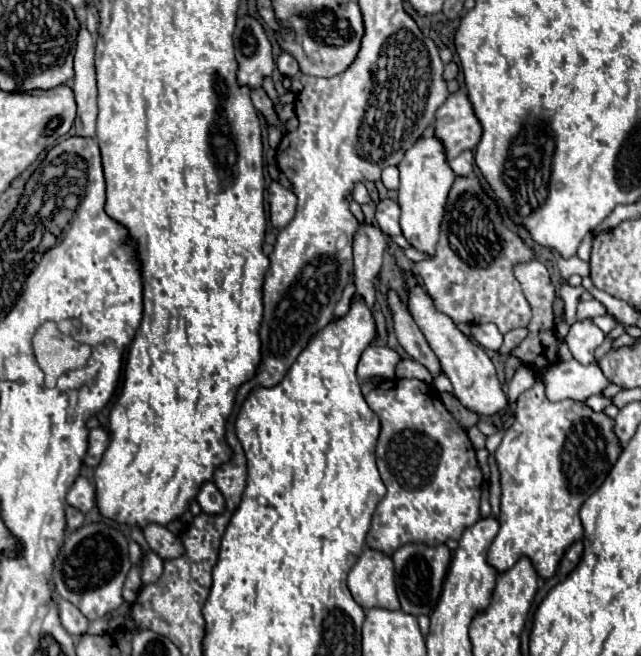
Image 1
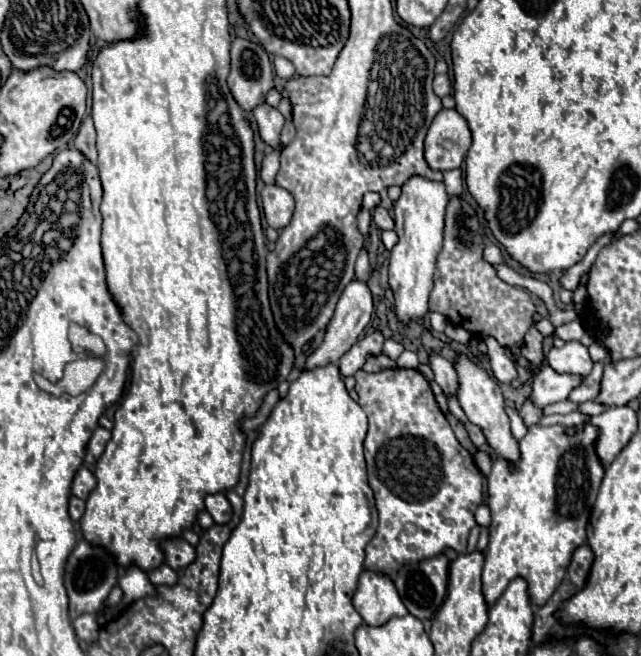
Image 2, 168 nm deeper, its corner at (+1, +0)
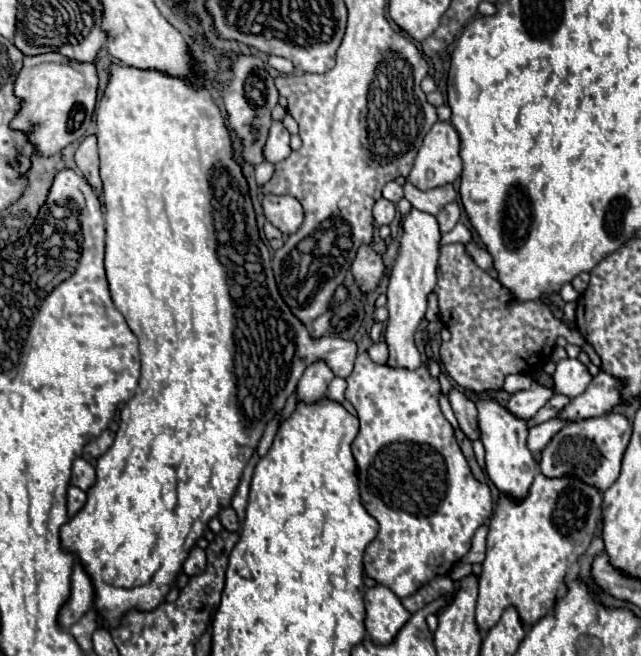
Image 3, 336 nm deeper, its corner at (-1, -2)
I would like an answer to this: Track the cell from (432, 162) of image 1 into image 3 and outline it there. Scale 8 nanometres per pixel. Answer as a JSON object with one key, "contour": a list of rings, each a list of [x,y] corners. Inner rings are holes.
{"contour":[[[412,210],[404,224],[402,224],[402,240],[400,240],[400,250],[394,260],[392,272],[390,272],[390,282],[388,282],[388,312],[390,318],[386,322],[386,344],[388,344],[388,366],[392,368],[406,368],[406,370],[416,370],[422,366],[420,352],[414,344],[414,334],[418,330],[420,320],[426,314],[426,304],[428,304],[428,294],[436,286],[436,266],[438,266],[438,240],[440,240],[440,230],[438,222],[432,214]]]}

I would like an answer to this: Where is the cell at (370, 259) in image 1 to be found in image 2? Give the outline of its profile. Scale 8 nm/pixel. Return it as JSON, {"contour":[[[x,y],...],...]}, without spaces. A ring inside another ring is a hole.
{"contour":[[[352,280],[352,282],[344,288],[344,292],[342,292],[342,296],[340,296],[340,300],[338,300],[336,312],[334,312],[334,316],[332,316],[328,328],[326,328],[326,338],[324,338],[322,346],[308,356],[306,368],[310,370],[310,368],[316,368],[316,366],[324,366],[324,364],[330,364],[330,362],[338,362],[338,360],[358,342],[360,334],[362,334],[364,328],[370,324],[372,314],[374,314],[374,306],[372,306],[372,292],[370,292],[368,284],[366,284],[366,282],[360,282],[360,280]]]}

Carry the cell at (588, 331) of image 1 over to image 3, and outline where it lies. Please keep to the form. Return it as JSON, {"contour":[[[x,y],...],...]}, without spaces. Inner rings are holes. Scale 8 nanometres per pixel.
{"contour":[[[566,358],[566,360],[560,360],[556,366],[554,392],[564,394],[568,398],[576,398],[588,388],[590,380],[592,380],[592,376],[580,360]]]}

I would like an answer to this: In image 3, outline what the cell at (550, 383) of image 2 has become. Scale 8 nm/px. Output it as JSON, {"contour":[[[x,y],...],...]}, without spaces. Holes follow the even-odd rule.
{"contour":[[[532,384],[530,390],[522,390],[522,392],[516,392],[510,396],[510,400],[506,402],[506,410],[512,414],[512,416],[518,416],[518,418],[530,418],[534,416],[552,396],[554,392],[546,386],[540,386],[540,384]]]}

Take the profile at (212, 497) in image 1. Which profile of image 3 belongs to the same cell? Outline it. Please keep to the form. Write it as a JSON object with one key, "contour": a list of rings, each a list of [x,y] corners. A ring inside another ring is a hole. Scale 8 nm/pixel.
{"contour":[[[222,508],[220,514],[218,514],[222,526],[228,530],[228,532],[238,532],[240,530],[240,522],[236,518],[236,512],[232,508]]]}

